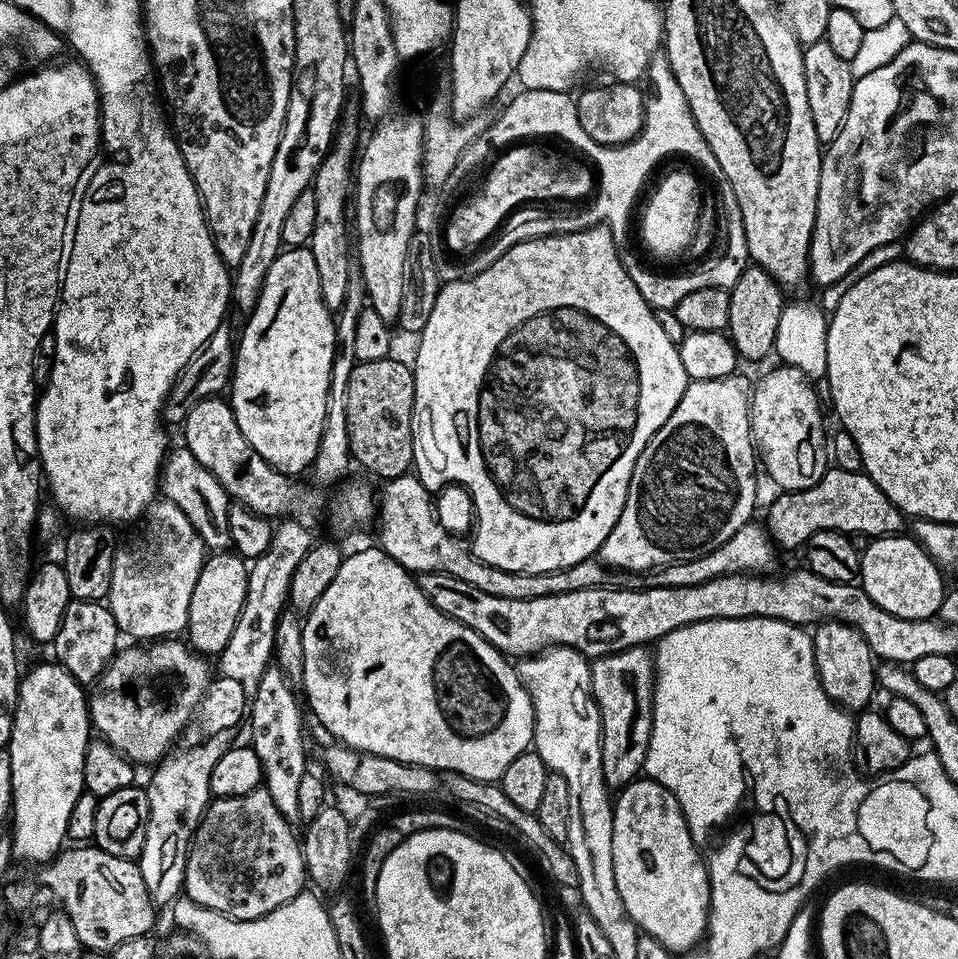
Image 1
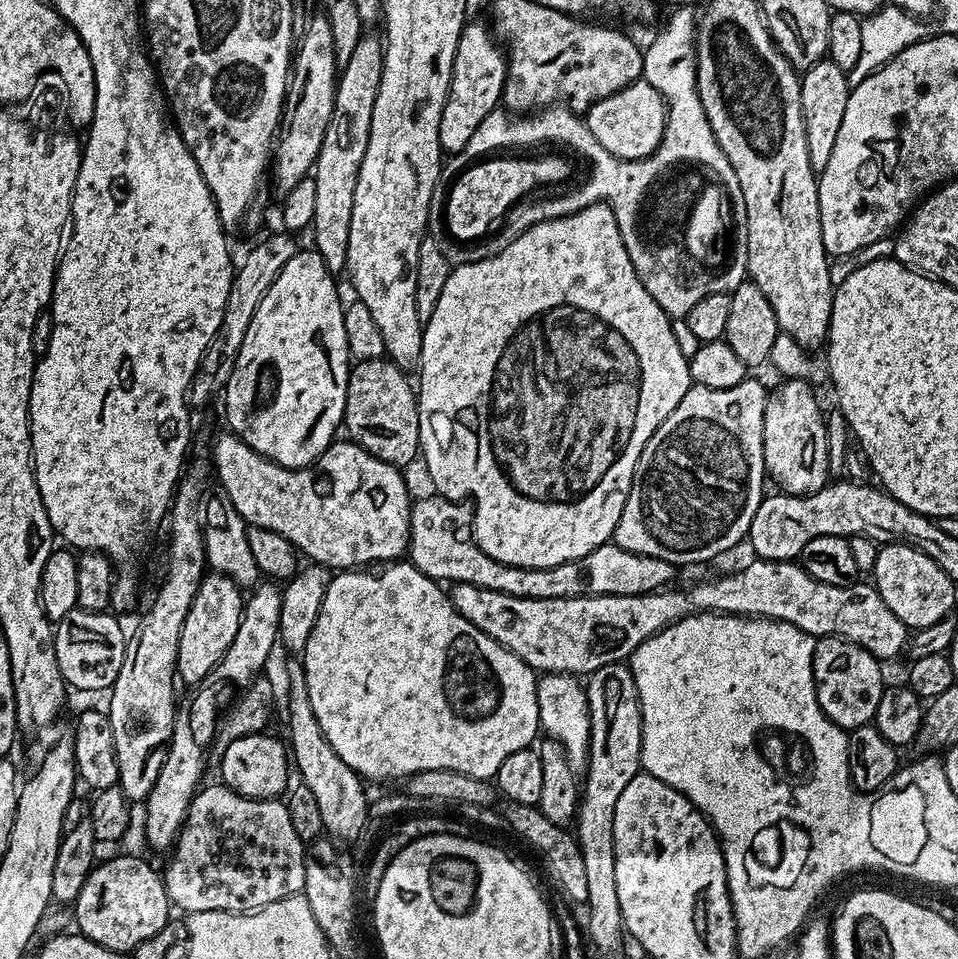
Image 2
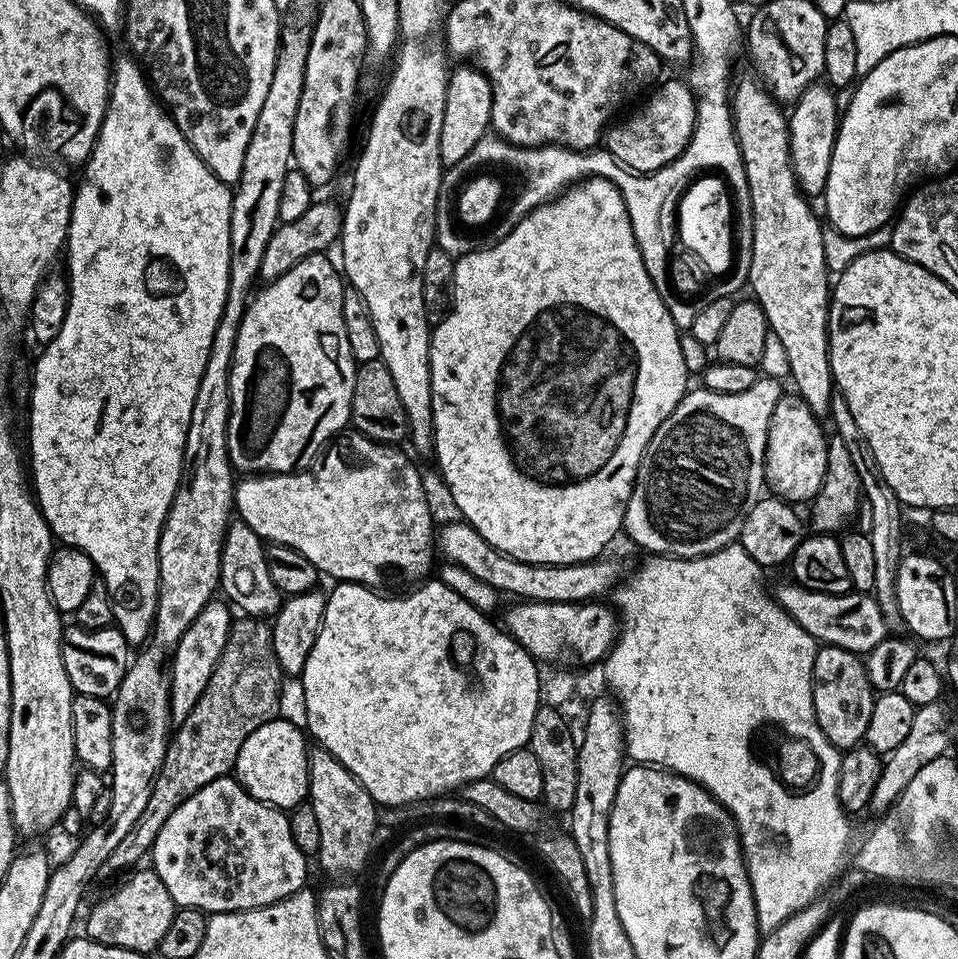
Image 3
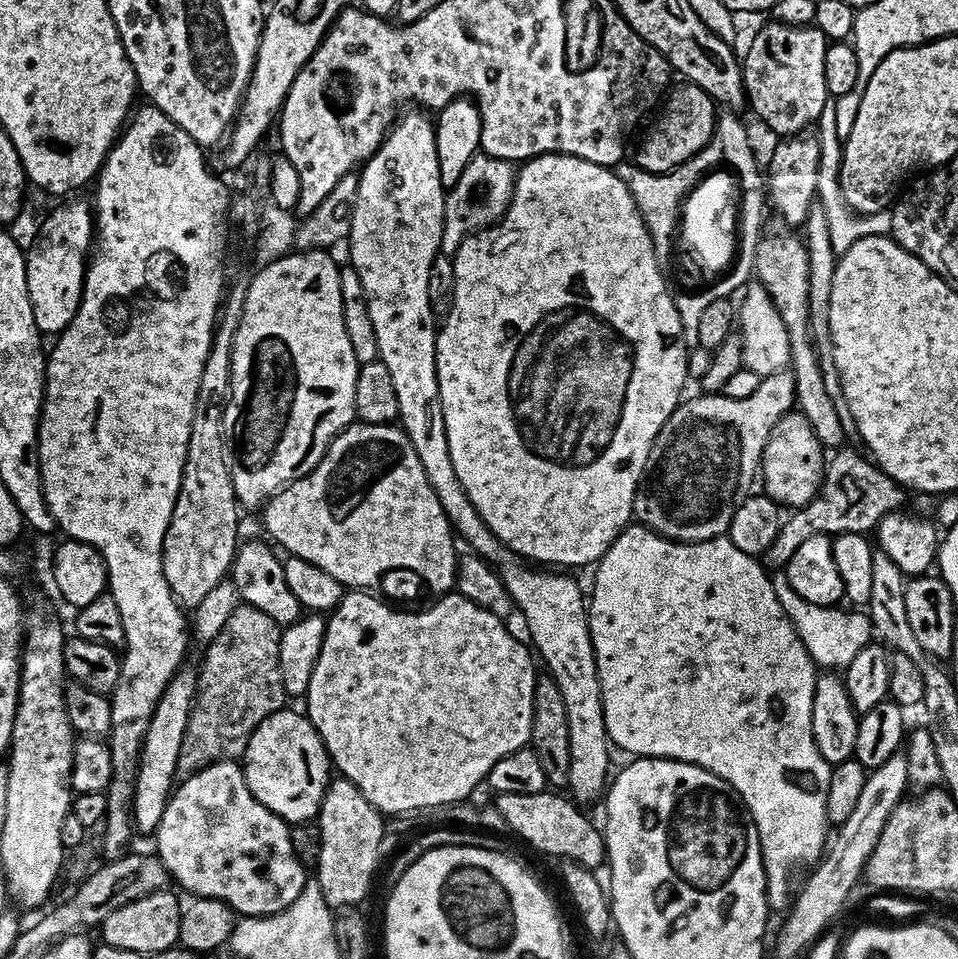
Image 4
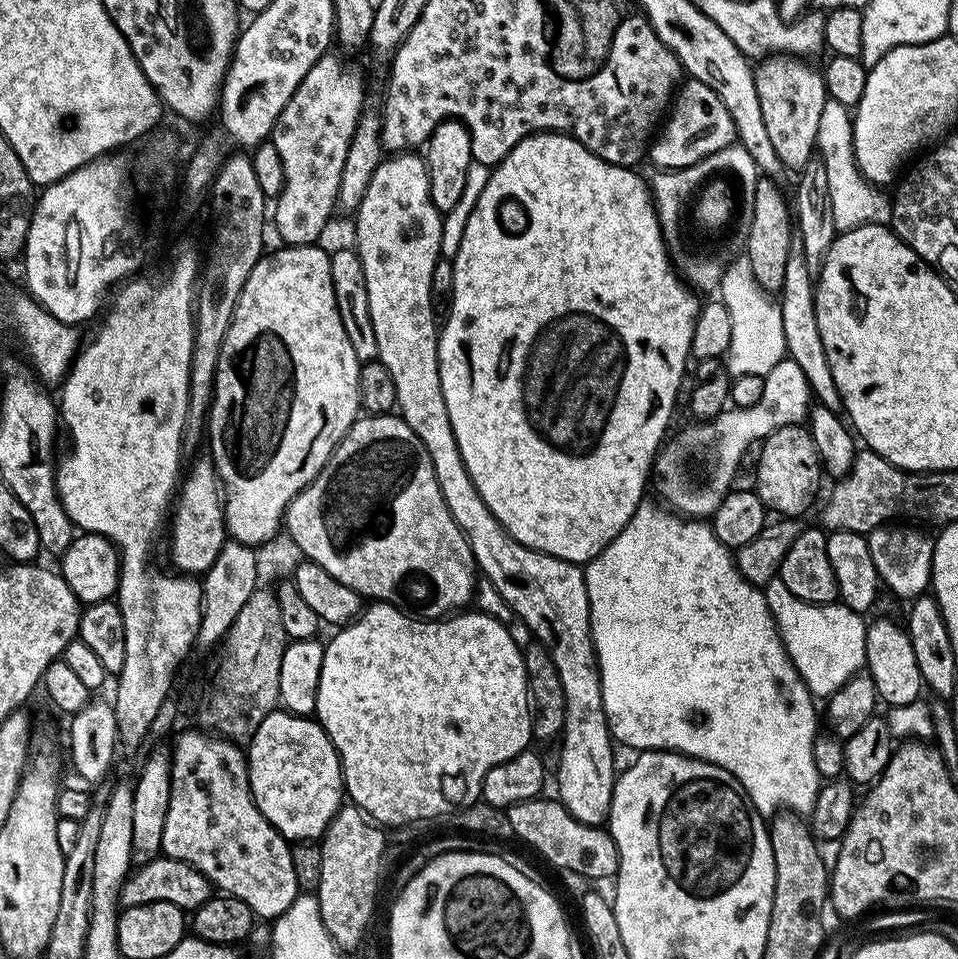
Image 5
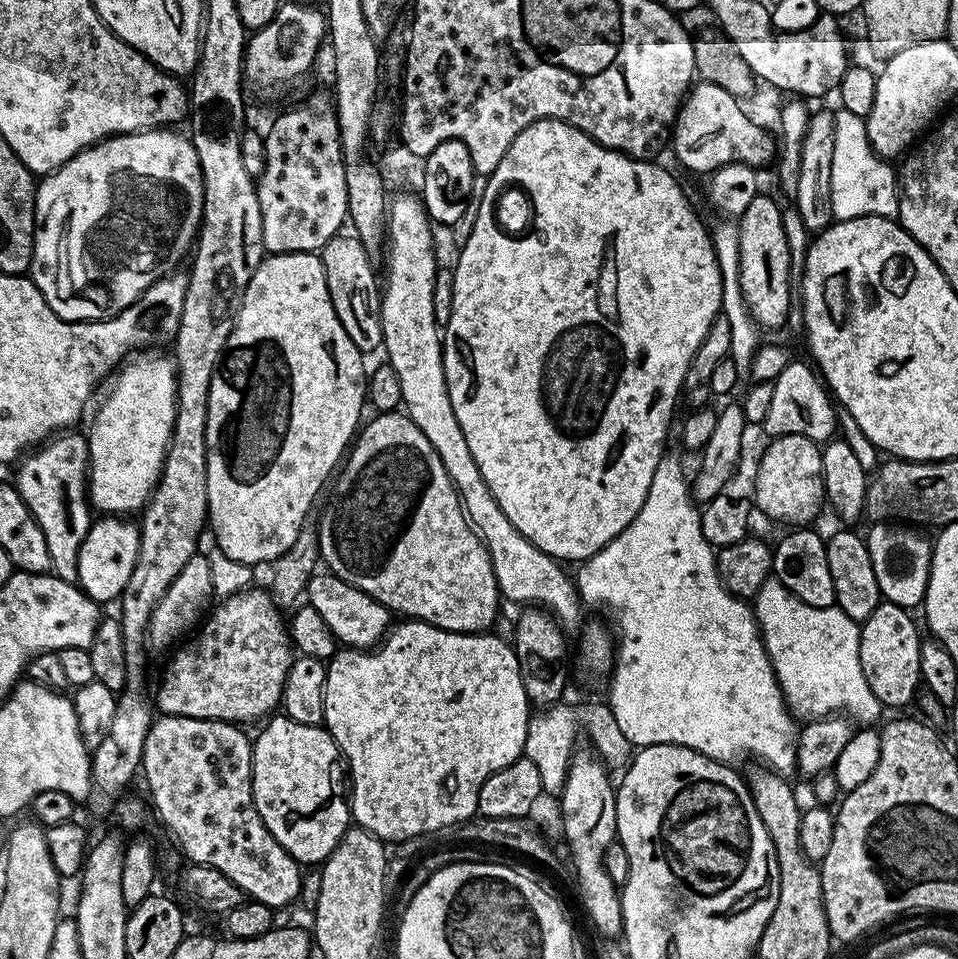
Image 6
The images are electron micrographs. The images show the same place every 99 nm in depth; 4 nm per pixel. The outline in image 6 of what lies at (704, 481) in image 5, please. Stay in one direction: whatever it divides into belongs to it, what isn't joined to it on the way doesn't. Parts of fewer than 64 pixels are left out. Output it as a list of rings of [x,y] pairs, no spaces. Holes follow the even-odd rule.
[[[789,362],[775,378],[770,414],[766,414],[762,425],[763,431],[769,432],[767,434],[769,437],[802,434],[817,442],[827,442],[837,435],[837,405],[829,389],[822,383],[817,369],[811,363],[808,364]]]

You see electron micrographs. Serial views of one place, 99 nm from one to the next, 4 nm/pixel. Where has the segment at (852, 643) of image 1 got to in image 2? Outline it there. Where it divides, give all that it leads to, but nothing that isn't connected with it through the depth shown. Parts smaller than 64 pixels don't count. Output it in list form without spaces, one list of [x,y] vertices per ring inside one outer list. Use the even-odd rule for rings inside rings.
[[[821,636],[813,654],[813,682],[816,684],[816,701],[824,717],[845,730],[872,724],[876,704],[886,687],[881,661],[865,648],[851,644],[837,636]]]

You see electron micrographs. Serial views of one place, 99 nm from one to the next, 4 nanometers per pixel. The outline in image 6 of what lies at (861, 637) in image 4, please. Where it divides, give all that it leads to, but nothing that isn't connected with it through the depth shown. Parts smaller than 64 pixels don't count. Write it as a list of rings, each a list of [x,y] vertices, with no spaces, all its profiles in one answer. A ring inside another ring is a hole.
[[[769,578],[762,590],[758,590],[754,611],[764,649],[768,651],[780,684],[780,694],[787,711],[797,721],[809,722],[843,714],[857,725],[875,725],[882,705],[874,690],[870,690],[866,674],[862,674],[858,643],[860,624],[857,621],[851,620],[838,607],[815,608],[802,602],[775,578]]]

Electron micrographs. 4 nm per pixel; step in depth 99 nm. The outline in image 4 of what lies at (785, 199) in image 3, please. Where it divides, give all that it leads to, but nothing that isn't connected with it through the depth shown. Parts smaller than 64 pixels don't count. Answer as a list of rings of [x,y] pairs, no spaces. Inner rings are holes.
[[[784,232],[778,233],[777,236],[765,235],[757,246],[754,272],[762,287],[769,292],[774,306],[786,324],[789,335],[788,358],[796,390],[795,407],[806,418],[806,422],[814,426],[814,434],[825,449],[839,449],[846,440],[841,419],[834,410],[833,400],[826,394],[825,379],[822,378],[816,348],[812,345],[812,331],[808,328],[810,266],[803,239],[799,235],[787,236]]]

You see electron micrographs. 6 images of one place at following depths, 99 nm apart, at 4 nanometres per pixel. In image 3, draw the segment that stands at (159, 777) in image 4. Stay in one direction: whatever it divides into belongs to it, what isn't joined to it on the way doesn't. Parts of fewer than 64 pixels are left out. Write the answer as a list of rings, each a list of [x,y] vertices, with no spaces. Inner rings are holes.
[[[219,602],[207,604],[202,610],[202,614],[198,614],[198,618],[194,618],[194,622],[190,622],[186,634],[182,634],[176,651],[172,654],[170,710],[173,725],[182,724],[186,716],[197,705],[199,698],[202,697],[202,692],[206,690],[206,686],[210,682],[210,674],[214,674],[215,664],[222,657],[223,648],[227,644],[228,635],[231,633],[234,623],[233,609],[227,603],[224,604],[219,604]]]

